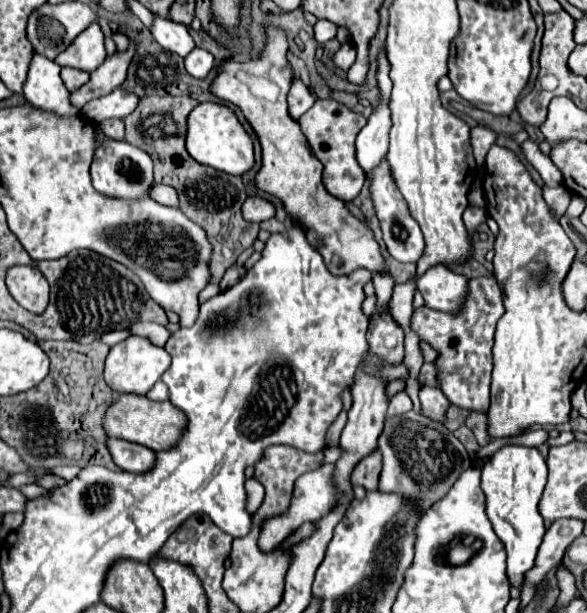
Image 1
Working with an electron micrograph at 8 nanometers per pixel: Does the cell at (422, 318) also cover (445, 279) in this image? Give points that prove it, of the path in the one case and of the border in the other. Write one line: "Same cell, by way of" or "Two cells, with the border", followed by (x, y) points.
Two cells, with the border (424, 306), (442, 311), (443, 313), (450, 313), (451, 315), (458, 314), (465, 306), (465, 301), (469, 294), (470, 280)

